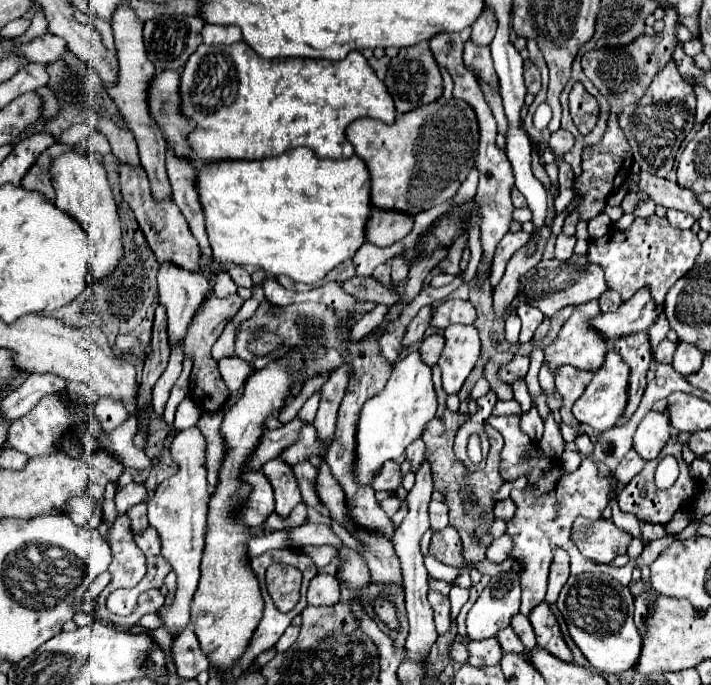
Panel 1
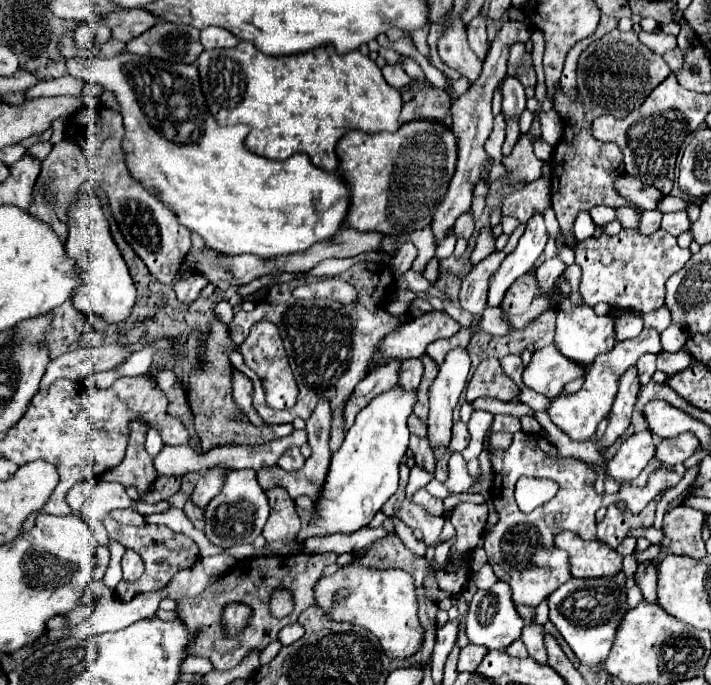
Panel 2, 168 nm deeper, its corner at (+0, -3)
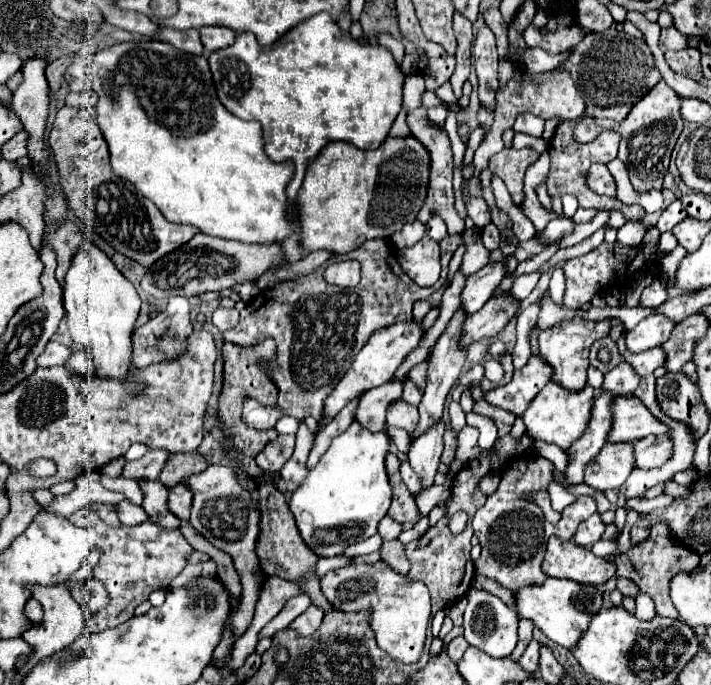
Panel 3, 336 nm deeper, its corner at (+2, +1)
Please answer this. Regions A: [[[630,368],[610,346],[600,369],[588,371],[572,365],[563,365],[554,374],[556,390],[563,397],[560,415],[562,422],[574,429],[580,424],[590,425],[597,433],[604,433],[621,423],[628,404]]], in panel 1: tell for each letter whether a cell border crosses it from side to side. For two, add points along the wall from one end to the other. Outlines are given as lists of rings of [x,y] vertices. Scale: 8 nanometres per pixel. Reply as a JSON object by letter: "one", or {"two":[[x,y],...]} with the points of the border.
{"A":{"two":[[595,372],[571,407],[573,416],[580,423]]}}

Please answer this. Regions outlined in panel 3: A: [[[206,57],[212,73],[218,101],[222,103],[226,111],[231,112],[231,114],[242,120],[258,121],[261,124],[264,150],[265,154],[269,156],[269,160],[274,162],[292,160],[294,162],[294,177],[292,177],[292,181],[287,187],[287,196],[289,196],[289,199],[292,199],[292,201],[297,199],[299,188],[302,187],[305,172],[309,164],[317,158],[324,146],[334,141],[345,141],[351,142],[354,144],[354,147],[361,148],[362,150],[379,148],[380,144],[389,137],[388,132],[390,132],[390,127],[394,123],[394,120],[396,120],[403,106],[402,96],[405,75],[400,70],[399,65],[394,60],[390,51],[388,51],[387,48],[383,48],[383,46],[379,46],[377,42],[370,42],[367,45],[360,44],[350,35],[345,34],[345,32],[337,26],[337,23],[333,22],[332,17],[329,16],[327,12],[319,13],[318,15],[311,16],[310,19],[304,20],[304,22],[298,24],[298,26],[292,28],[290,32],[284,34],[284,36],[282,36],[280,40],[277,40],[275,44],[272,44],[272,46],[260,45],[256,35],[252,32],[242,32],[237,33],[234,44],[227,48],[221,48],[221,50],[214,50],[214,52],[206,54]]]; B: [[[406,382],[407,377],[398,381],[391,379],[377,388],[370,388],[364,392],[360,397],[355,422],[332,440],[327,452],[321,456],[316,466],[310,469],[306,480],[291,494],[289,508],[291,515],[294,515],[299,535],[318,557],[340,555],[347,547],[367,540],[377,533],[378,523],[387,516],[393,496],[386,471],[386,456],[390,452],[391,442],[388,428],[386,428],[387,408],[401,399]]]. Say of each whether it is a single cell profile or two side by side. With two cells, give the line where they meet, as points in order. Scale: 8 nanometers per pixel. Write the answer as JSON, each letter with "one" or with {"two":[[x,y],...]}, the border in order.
{"A":"one","B":{"two":[[355,421],[370,430],[379,430],[385,427]]}}

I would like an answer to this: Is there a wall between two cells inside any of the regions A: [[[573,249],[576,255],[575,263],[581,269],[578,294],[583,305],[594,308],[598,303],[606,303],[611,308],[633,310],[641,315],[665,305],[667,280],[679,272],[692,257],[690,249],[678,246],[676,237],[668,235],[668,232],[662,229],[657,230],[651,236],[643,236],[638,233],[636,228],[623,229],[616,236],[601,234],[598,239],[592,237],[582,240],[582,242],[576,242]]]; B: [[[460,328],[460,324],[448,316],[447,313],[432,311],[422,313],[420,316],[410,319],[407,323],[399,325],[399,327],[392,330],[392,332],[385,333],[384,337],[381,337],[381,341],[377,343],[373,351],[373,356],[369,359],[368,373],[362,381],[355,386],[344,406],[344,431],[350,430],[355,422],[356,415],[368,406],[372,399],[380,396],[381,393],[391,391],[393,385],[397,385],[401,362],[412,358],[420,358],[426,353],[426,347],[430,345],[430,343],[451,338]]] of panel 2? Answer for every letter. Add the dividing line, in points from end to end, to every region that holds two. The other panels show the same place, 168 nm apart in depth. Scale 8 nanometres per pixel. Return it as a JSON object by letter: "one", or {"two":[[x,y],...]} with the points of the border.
{"A":"one","B":{"two":[[400,363],[396,360],[385,363],[368,373]]}}

